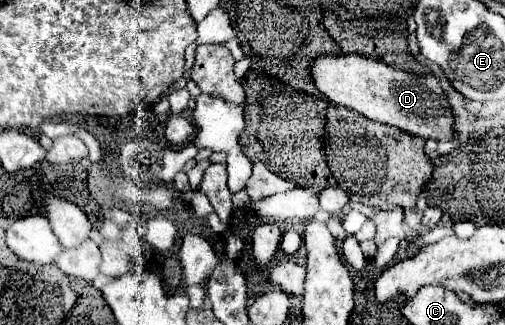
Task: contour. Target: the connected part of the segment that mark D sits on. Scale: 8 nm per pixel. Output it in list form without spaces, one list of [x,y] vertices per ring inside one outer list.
[[[360,54],[318,56],[310,70],[318,90],[334,104],[346,104],[346,108],[360,112],[370,120],[388,122],[388,126],[422,136],[424,140],[454,138],[454,114],[448,106],[440,80],[434,76],[412,76],[404,70],[396,70]]]

